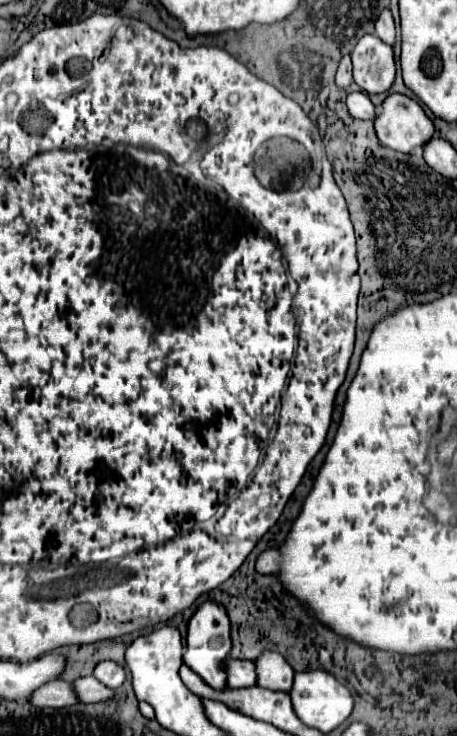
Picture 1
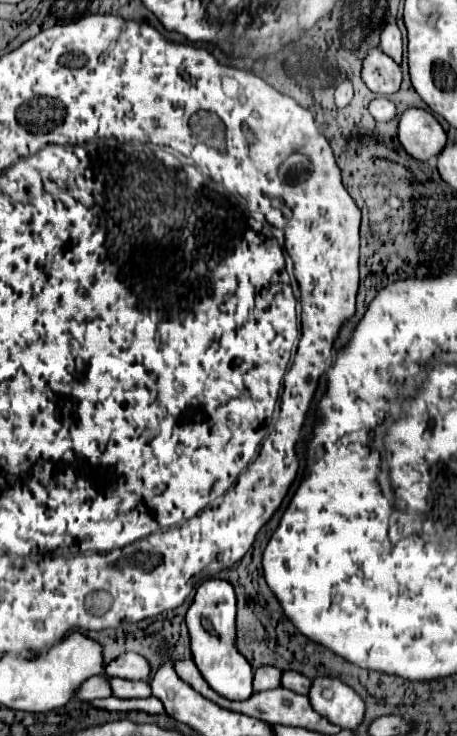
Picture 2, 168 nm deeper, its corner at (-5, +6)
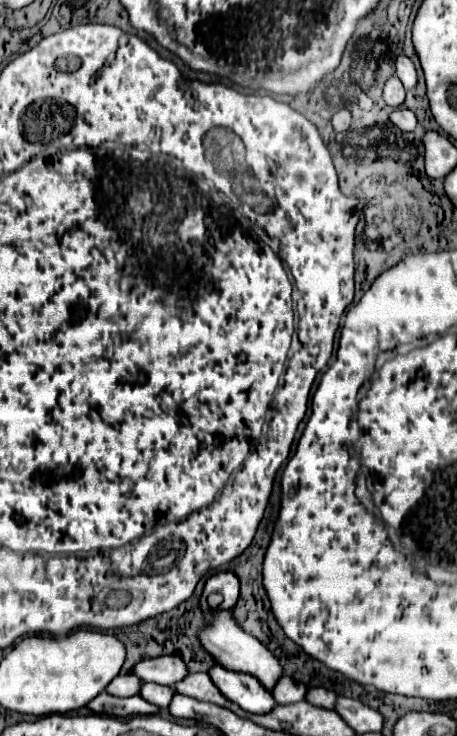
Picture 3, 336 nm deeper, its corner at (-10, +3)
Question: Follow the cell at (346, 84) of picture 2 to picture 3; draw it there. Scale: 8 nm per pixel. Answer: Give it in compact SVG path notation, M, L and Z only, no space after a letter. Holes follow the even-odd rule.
M340 108L332 118L332 130L338 134L338 132L346 132L348 128L350 128L350 110Z

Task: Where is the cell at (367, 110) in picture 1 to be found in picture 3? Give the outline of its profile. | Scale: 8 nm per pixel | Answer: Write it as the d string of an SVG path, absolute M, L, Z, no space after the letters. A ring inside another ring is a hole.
M396 110L396 112L392 114L392 122L394 122L402 132L414 132L416 126L418 126L416 114L410 112L410 110Z

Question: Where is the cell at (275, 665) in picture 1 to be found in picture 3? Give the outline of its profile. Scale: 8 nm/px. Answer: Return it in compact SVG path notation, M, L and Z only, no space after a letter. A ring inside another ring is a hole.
M310 688L306 700L314 706L320 706L320 708L326 708L326 710L334 710L334 704L332 704L332 692L326 690L326 688Z

